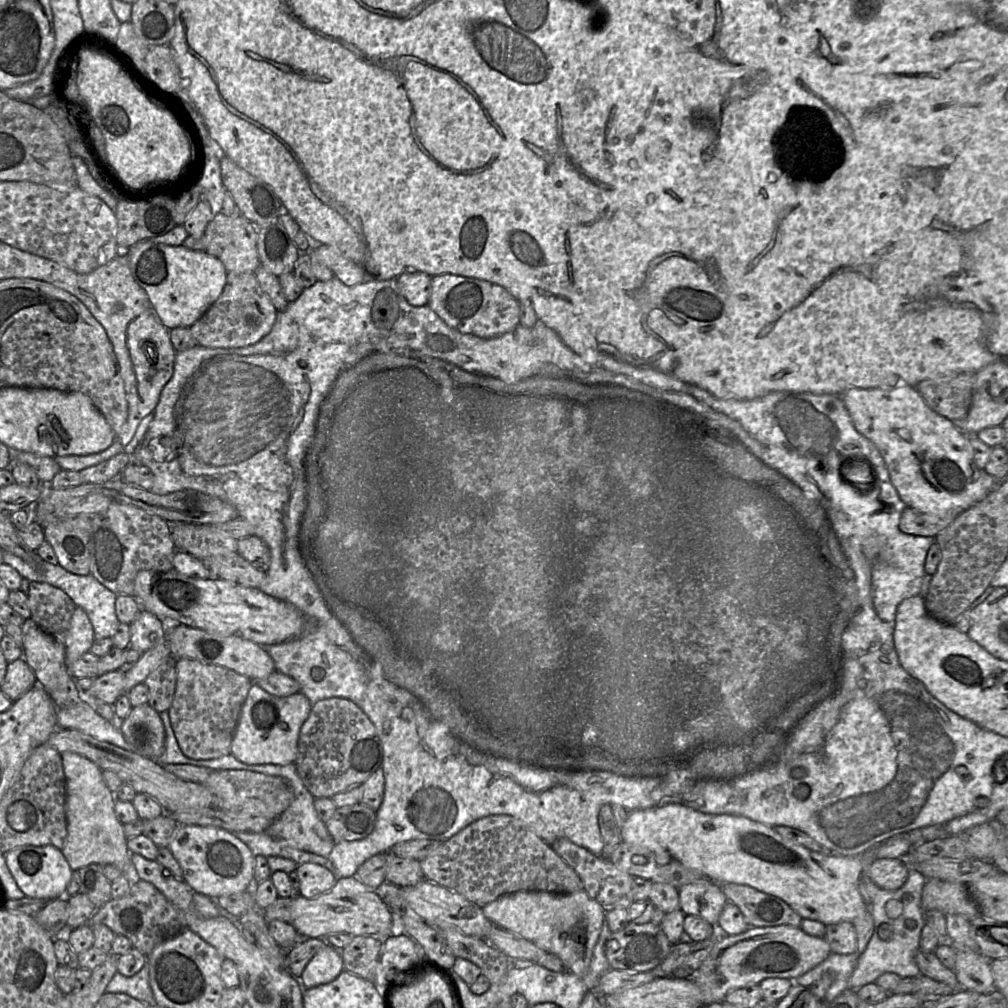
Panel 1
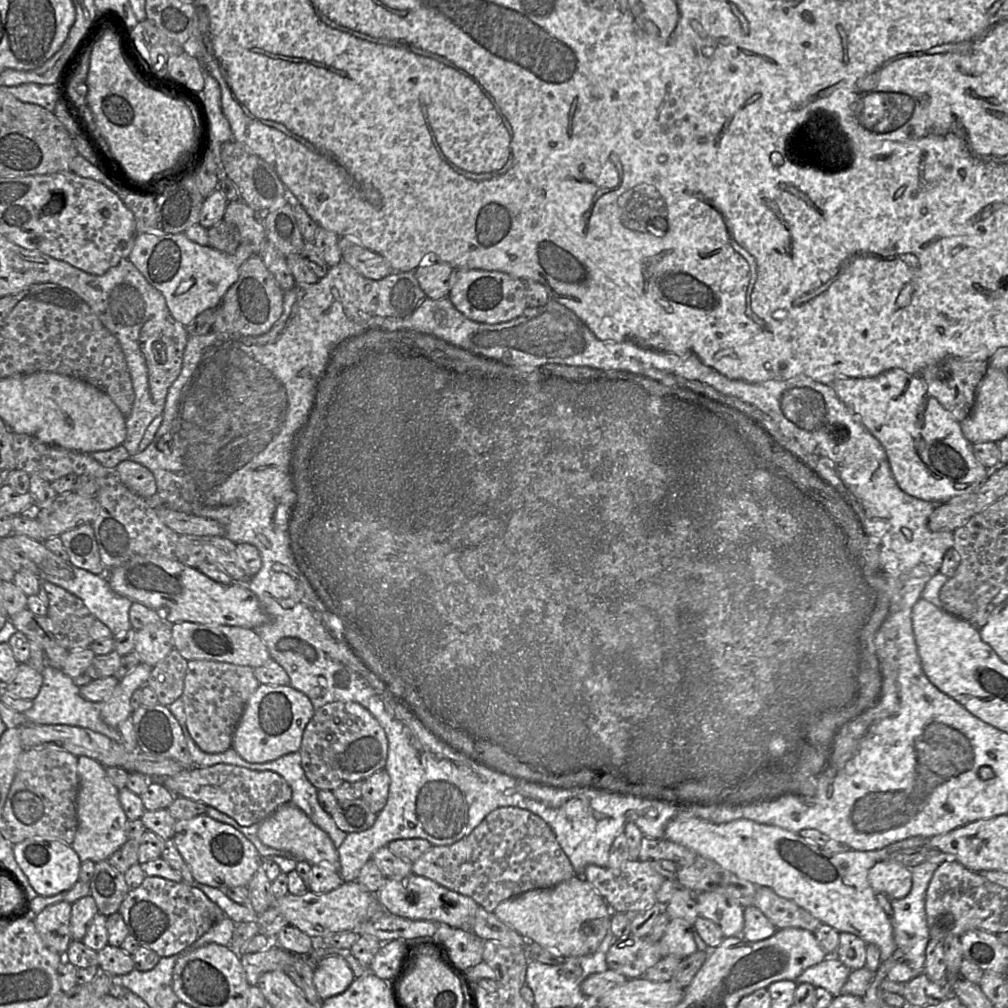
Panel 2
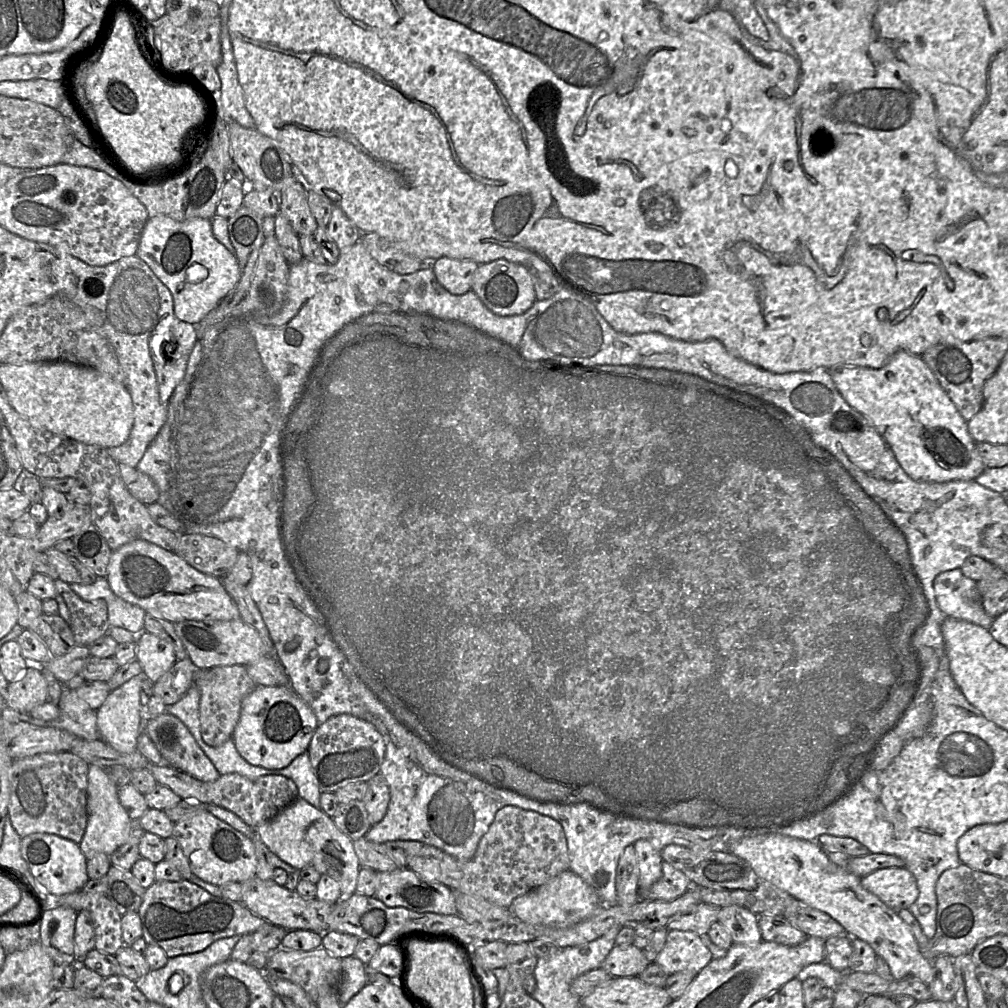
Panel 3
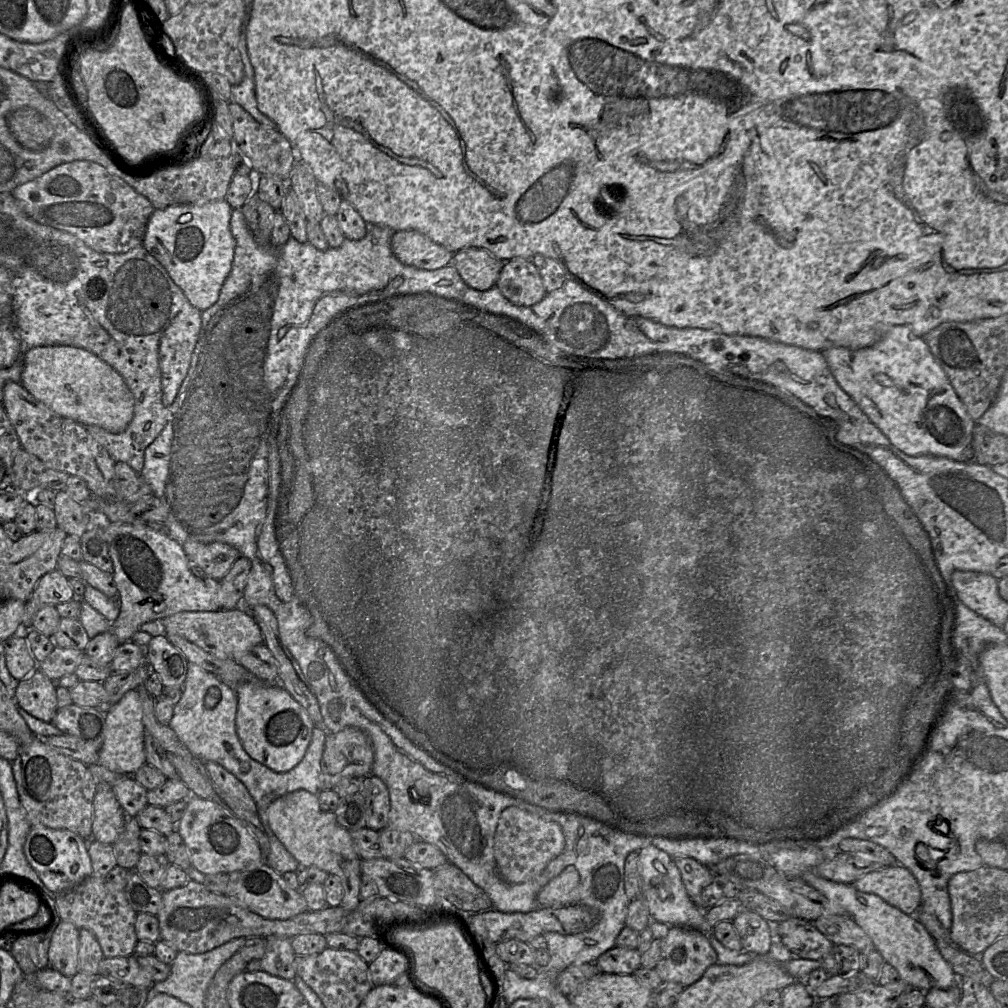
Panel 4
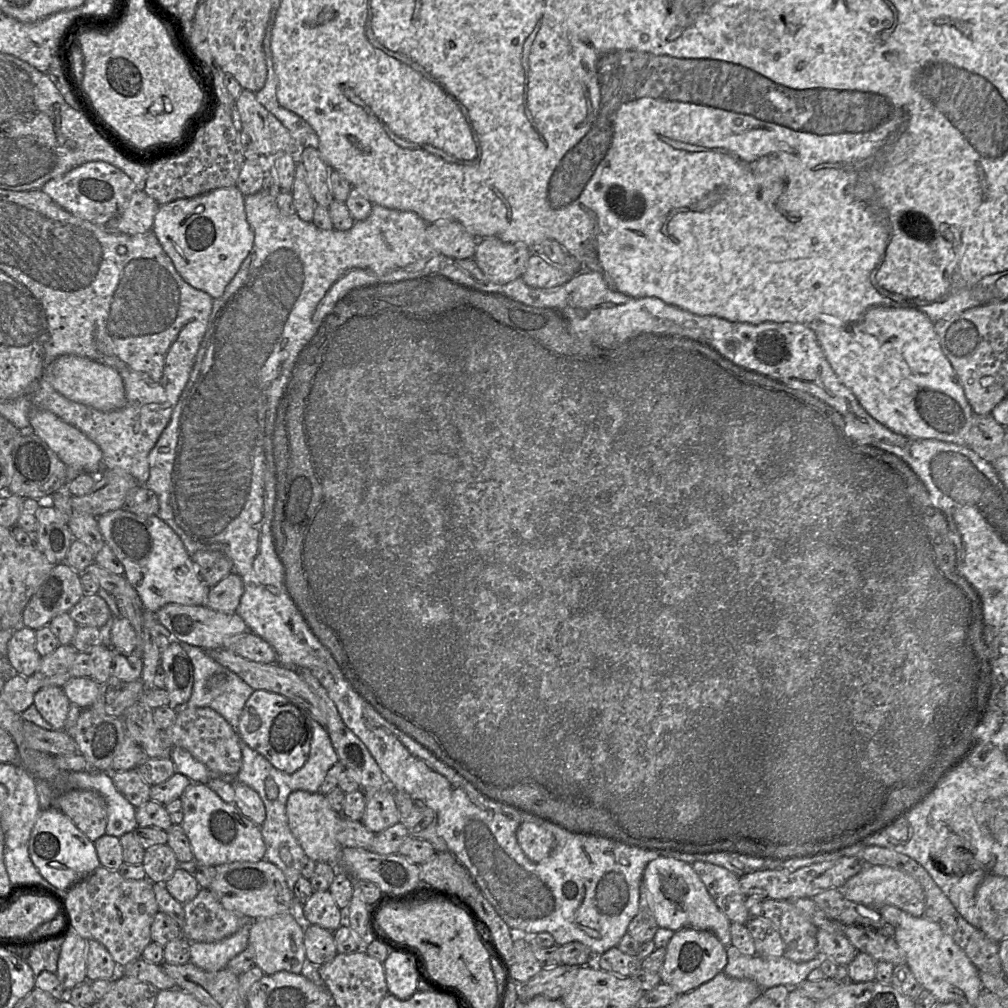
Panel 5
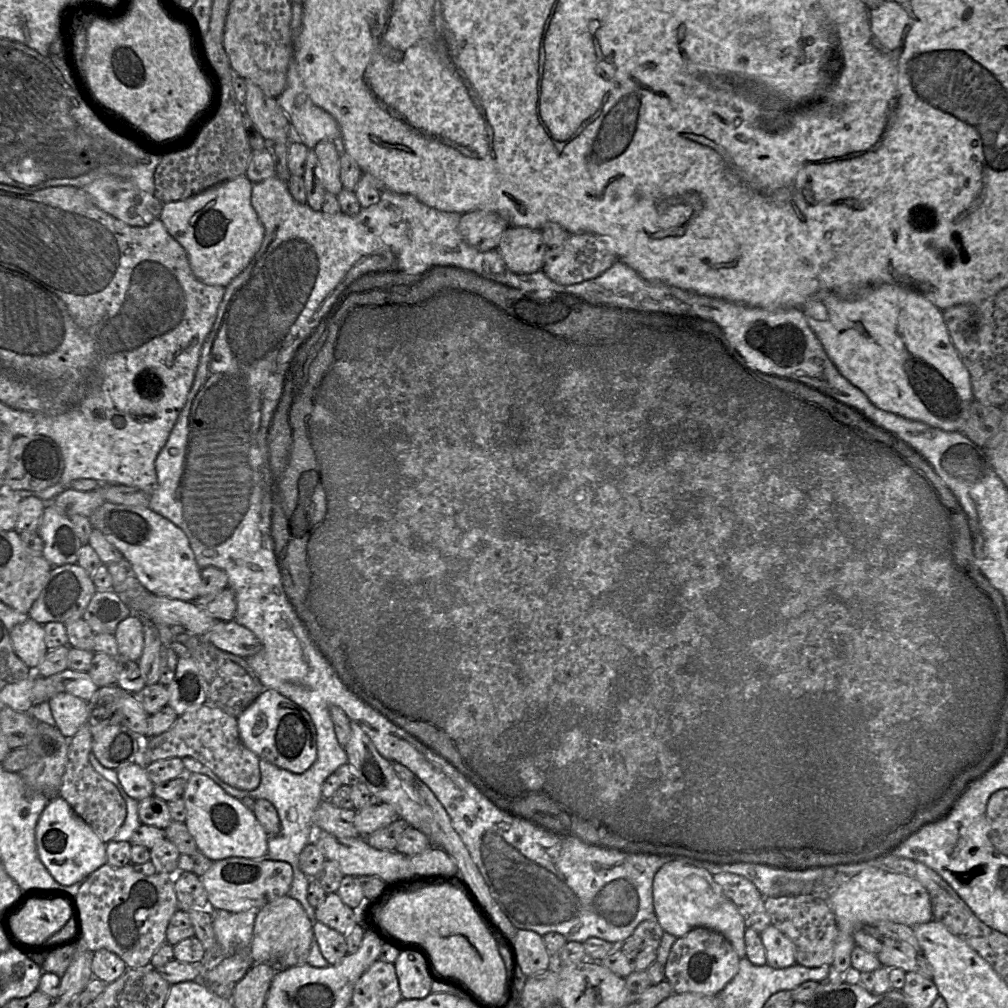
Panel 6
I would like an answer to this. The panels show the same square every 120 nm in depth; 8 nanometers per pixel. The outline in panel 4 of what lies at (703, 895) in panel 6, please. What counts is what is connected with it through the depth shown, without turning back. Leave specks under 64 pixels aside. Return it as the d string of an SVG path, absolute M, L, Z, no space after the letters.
M653 845L643 847L638 852L638 857L640 859L643 890L652 921L665 923L669 926L691 928L711 935L713 927L707 922L704 910L699 908L689 897L680 871L672 857Z

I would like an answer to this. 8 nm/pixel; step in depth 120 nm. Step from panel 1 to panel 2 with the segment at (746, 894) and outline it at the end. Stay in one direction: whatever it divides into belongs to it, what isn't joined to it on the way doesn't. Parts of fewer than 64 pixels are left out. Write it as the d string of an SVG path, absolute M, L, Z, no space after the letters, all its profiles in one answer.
M757 886L753 906L777 929L801 928L813 933L822 924L808 911L765 886Z

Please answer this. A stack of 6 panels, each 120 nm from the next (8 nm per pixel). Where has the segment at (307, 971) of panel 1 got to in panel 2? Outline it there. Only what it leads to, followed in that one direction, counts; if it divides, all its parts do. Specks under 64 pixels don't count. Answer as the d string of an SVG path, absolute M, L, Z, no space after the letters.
M337 955L322 958L313 974L313 983L322 1001L344 992L354 979L345 959Z

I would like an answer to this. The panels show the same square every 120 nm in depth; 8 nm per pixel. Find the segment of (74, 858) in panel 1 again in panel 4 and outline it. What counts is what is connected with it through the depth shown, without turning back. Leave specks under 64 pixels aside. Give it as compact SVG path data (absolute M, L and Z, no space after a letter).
M98 783L93 802L92 839L106 844L117 840L126 823L126 813L113 787Z

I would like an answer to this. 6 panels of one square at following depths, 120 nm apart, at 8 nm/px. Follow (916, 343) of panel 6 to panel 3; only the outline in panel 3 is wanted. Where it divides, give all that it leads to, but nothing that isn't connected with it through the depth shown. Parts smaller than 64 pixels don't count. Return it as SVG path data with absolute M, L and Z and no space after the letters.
M900 351L877 369L841 366L828 371L844 400L870 420L892 450L902 469L912 479L936 483L970 481L978 478L986 469L976 450L975 441L968 431L967 421L961 416L921 356Z

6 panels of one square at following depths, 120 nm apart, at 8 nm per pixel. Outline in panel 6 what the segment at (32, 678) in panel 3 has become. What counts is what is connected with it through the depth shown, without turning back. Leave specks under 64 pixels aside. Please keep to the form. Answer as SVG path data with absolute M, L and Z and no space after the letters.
M58 693L48 703L56 727L66 738L73 737L82 725L88 723L88 702L68 693Z

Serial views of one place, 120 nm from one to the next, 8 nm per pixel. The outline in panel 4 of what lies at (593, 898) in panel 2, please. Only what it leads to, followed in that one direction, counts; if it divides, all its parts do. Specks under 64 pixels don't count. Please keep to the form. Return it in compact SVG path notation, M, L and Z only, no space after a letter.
M567 866L551 879L538 893L540 908L560 908L578 904L580 900L580 874L574 866Z

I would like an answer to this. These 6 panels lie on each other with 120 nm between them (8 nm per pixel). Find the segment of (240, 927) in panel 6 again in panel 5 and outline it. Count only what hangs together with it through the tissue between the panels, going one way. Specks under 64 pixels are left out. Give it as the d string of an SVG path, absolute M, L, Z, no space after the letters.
M246 924L233 935L217 942L191 942L189 963L208 972L224 969L231 959L248 947L250 929L251 924Z

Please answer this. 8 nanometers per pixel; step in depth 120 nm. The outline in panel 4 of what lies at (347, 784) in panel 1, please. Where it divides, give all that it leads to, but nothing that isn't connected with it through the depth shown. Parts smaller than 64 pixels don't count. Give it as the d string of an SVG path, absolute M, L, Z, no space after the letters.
M346 727L337 733L329 733L321 759L319 782L322 790L332 790L345 778L364 778L372 772L374 749L369 736L356 727Z

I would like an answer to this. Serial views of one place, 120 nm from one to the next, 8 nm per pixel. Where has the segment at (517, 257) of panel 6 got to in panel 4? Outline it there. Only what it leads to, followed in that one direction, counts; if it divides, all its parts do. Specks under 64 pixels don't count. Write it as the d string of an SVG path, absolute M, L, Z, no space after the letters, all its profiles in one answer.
M470 247L454 253L449 264L455 267L467 286L486 291L496 285L503 261L483 248Z

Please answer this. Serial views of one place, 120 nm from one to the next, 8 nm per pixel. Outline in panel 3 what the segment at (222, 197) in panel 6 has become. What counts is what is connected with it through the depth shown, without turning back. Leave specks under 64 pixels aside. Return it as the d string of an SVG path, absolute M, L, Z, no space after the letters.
M169 216L150 217L136 253L171 292L175 316L194 325L201 322L241 278L237 258L214 236L211 220L177 221Z

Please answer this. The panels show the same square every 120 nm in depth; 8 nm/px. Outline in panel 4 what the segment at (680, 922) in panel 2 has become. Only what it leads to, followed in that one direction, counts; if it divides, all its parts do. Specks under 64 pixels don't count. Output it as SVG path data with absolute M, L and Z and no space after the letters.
M670 926L667 936L662 940L661 957L655 969L663 981L676 982L688 987L698 981L707 968L717 961L717 953L707 934L691 928Z

